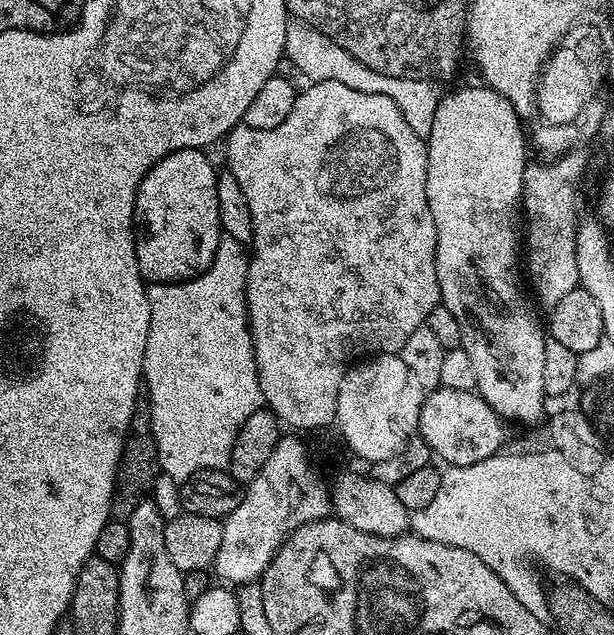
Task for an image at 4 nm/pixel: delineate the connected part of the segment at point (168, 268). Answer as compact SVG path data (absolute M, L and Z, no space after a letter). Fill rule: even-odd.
M183 149L166 155L142 179L136 196L136 258L145 282L167 285L170 281L188 281L204 273L218 251L222 236L218 215L218 169L212 166L204 149Z

